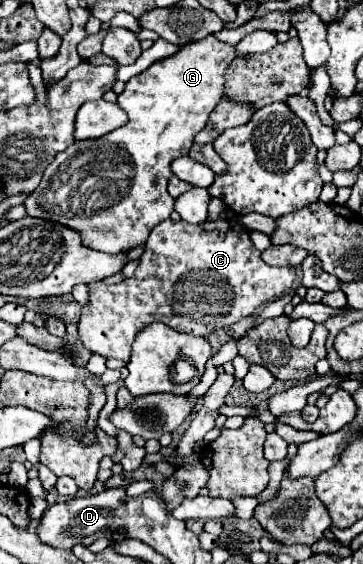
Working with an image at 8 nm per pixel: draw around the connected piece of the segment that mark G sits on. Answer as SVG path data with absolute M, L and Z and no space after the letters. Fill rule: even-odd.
M210 34L204 40L190 42L174 56L158 60L142 74L134 76L118 96L118 106L130 118L128 124L94 142L74 142L64 152L60 152L46 168L38 188L24 200L26 214L32 218L58 222L78 232L82 246L92 250L120 254L144 244L152 228L168 220L174 210L174 198L166 190L168 178L172 176L170 164L178 156L188 156L194 136L206 126L210 112L222 100L224 70L226 64L234 60L234 56L234 46L228 46Z

